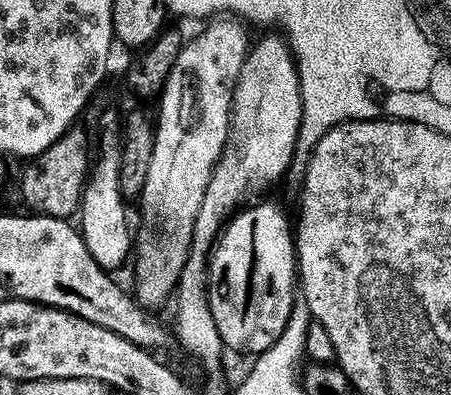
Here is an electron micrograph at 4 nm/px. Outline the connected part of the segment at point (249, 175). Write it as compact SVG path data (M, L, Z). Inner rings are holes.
M275 34L276 36L264 36L260 41L253 43L248 50L248 56L242 62L242 70L240 71L240 77L236 83L235 90L232 91L232 118L228 122L228 137L224 143L224 149L220 155L220 160L216 164L216 169L212 172L210 182L206 186L204 191L204 197L202 198L202 206L198 210L196 215L196 221L194 222L194 230L192 231L192 246L186 253L186 259L184 262L184 269L180 271L180 278L176 286L174 293L174 301L176 300L176 328L174 324L174 336L180 344L193 356L196 360L201 360L208 368L216 368L220 364L220 355L226 352L226 345L224 339L218 334L218 326L214 322L214 314L210 310L208 305L208 281L206 279L206 273L208 271L208 257L214 247L214 241L221 235L222 229L225 227L226 221L237 211L240 199L247 194L248 188L264 188L267 184L272 184L280 175L287 173L292 167L292 154L296 150L296 139L298 138L298 130L300 129L300 79L296 73L296 57L292 55L292 49L289 48L287 39L283 35Z

